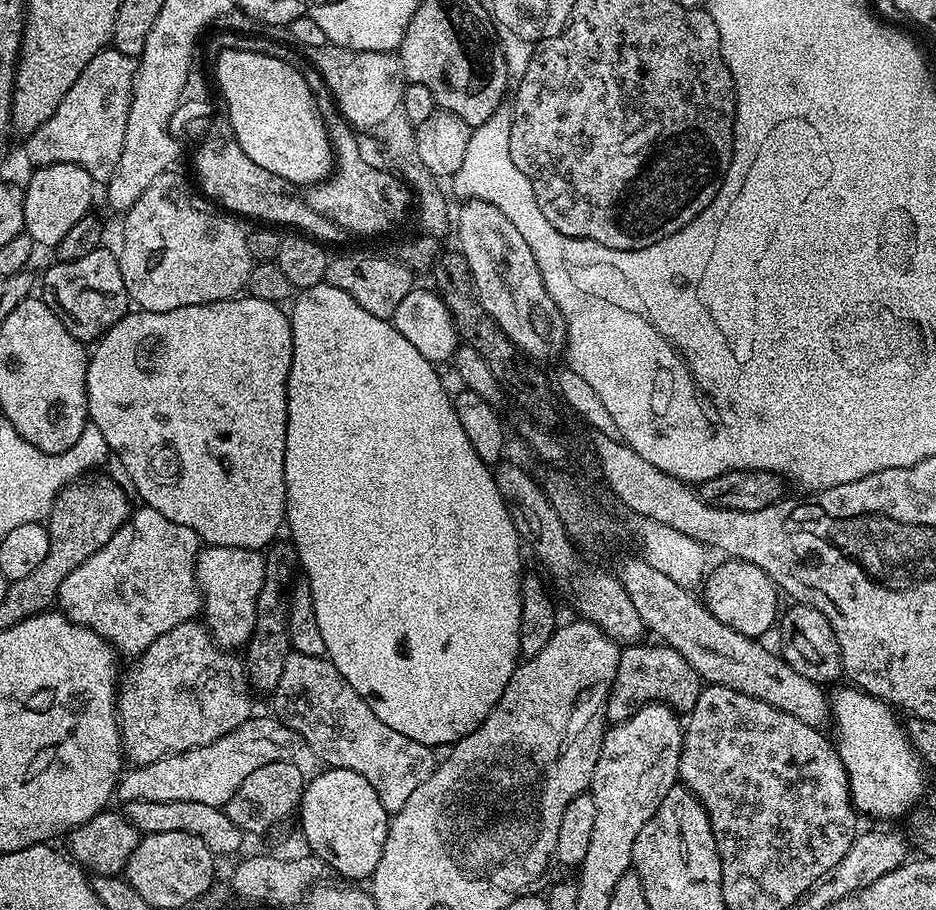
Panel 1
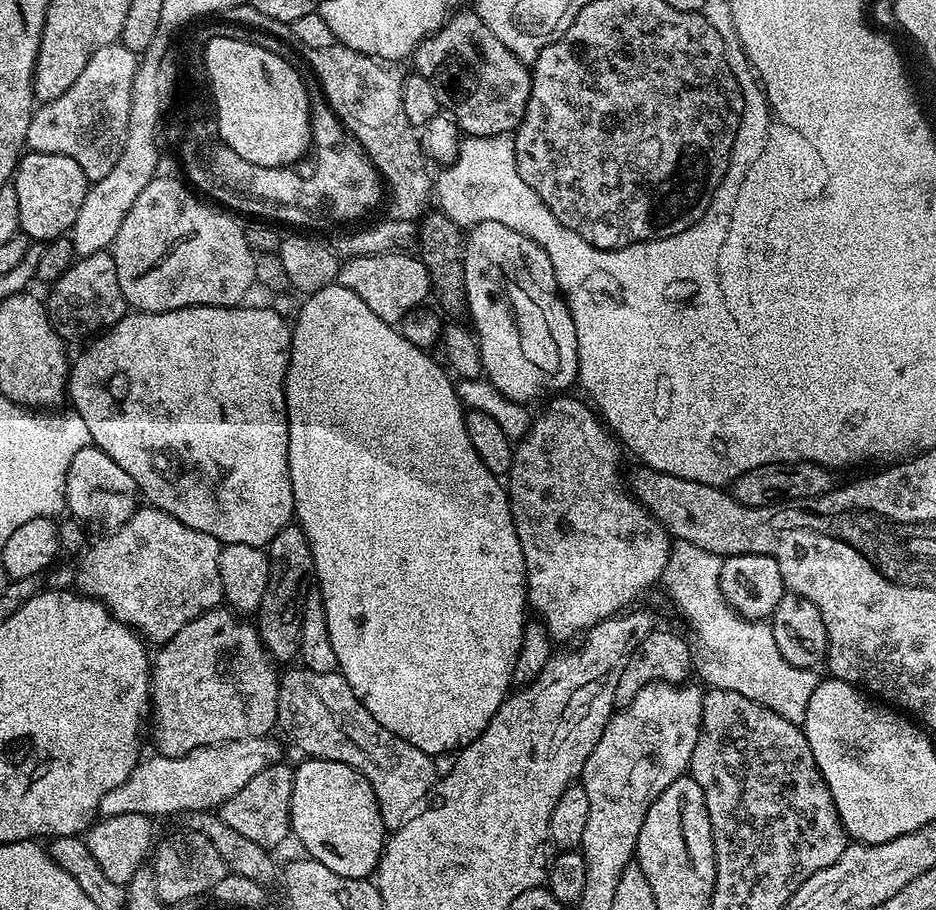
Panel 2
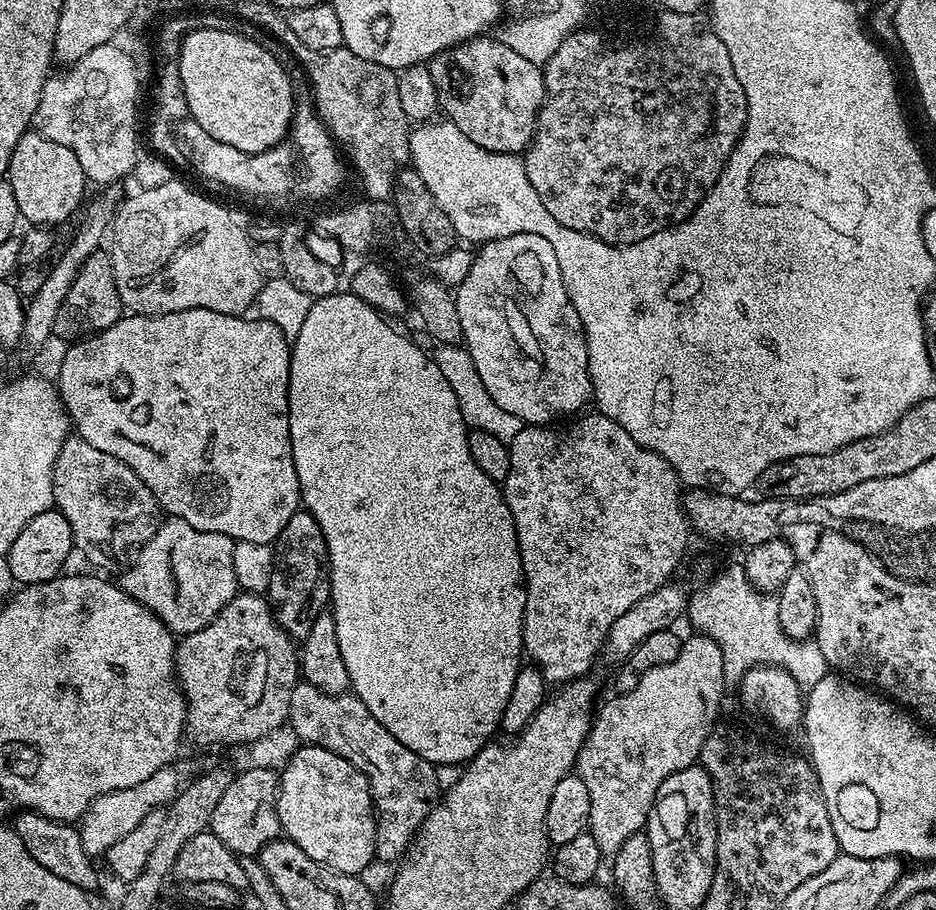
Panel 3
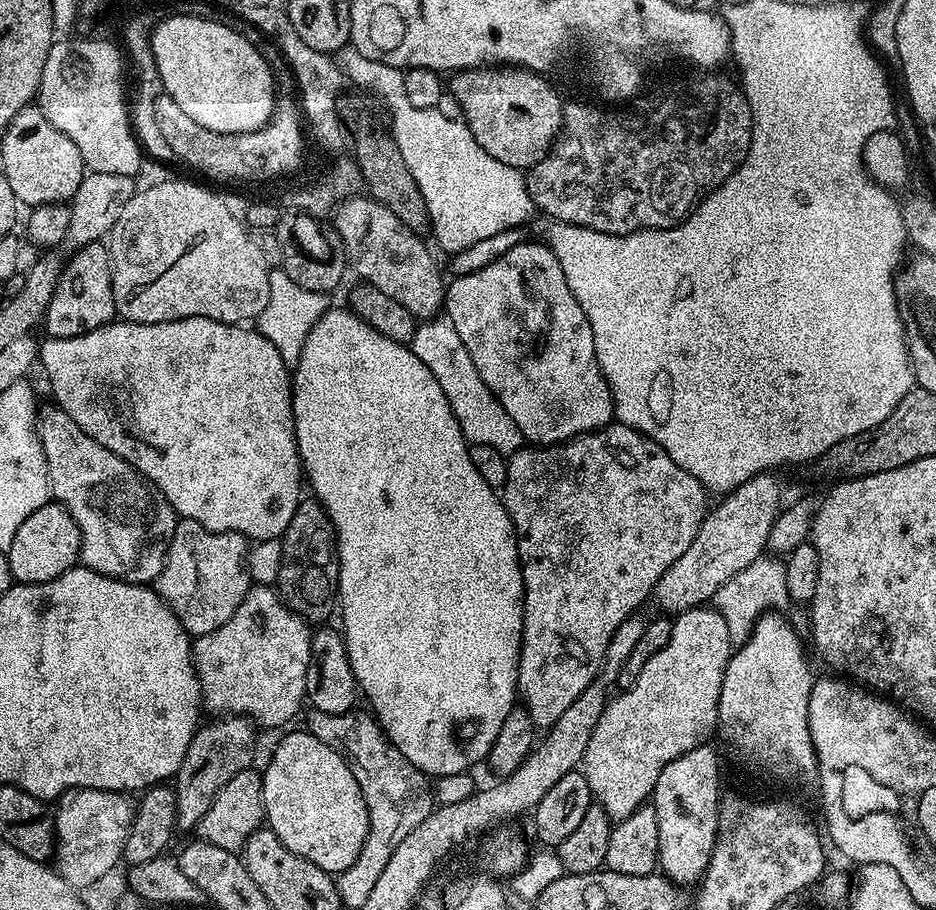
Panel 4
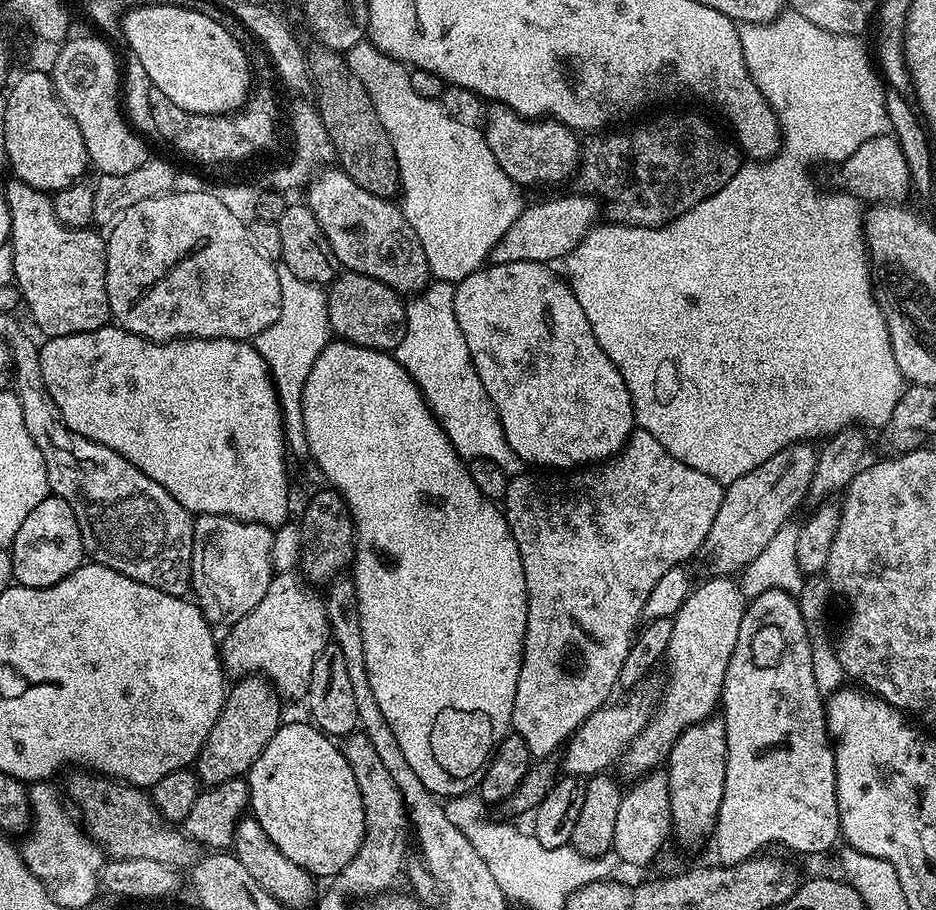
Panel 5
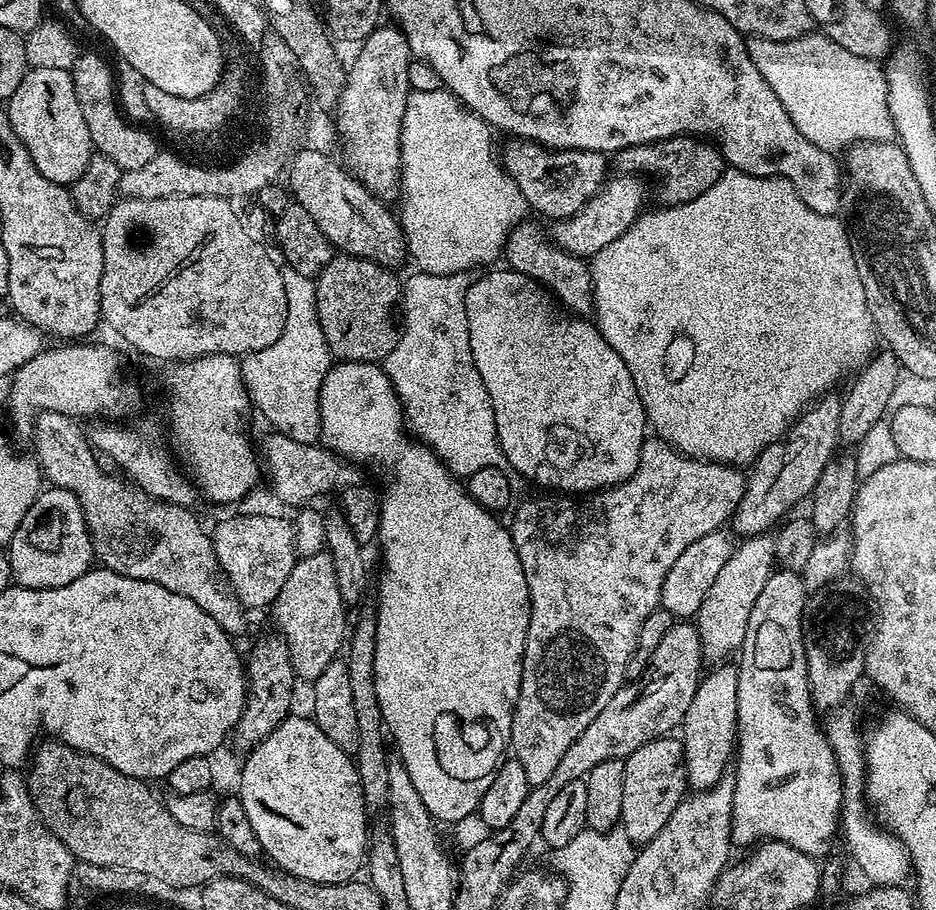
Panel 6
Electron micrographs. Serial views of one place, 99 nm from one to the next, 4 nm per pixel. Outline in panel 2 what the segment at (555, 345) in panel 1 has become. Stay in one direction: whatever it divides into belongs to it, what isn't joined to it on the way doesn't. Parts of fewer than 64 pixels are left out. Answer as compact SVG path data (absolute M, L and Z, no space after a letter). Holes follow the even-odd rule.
M483 220L480 224L473 224L464 242L464 289L466 290L466 298L464 299L466 312L469 317L472 315L470 324L474 329L476 341L480 345L483 375L506 398L510 398L516 404L528 406L531 405L531 400L541 399L540 401L543 401L545 398L567 393L571 389L568 387L577 383L578 334L574 334L574 318L570 314L563 296L560 295L560 288L554 278L554 266L550 266L550 258L546 258L546 250L542 250L542 246L538 246L530 238L510 230L510 226L502 226L502 222Z

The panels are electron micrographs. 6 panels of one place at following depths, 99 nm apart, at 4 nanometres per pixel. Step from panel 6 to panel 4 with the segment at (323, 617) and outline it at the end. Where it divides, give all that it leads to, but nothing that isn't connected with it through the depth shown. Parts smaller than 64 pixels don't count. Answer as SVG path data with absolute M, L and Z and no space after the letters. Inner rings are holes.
M267 584L249 587L246 598L230 622L218 626L218 630L210 630L210 634L202 634L192 640L192 665L196 668L202 704L212 714L226 716L247 716L261 729L280 728L288 724L300 712L308 690L308 663L312 660L313 629L308 621L292 612L280 599L279 591Z

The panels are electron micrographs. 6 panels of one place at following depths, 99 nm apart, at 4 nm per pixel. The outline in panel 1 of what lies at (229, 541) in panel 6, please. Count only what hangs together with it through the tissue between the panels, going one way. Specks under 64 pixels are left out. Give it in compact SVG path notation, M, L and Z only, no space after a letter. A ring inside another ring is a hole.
M137 507L98 554L90 554L78 570L70 570L70 574L62 578L62 586L56 595L59 611L75 624L87 624L121 657L141 656L150 642L162 638L162 634L174 630L174 626L182 626L182 622L201 615L202 597L200 583L196 580L196 557L201 547L200 535L190 530L190 526L178 526L178 522L170 522L166 514L158 514L153 508Z

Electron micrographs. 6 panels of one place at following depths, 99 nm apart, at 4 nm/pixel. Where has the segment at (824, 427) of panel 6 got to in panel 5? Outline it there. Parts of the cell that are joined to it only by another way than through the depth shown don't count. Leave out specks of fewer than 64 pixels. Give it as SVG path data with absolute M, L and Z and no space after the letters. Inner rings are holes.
M811 443L791 444L725 487L722 507L714 518L714 526L710 526L710 534L706 534L702 549L702 557L712 567L712 576L740 574L758 558L779 528L793 519L792 511L805 503L816 453Z

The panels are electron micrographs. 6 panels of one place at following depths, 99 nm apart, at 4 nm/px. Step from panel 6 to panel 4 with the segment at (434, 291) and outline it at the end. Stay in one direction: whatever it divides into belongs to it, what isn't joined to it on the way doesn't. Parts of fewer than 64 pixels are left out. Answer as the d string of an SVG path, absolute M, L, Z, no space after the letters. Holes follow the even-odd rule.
M446 318L423 321L412 335L410 347L423 365L430 368L430 374L438 378L438 386L442 386L442 394L446 394L446 402L450 402L450 410L469 445L490 446L505 458L520 451L525 443L523 434L514 426L514 418L502 410L502 402L498 402L486 382L482 382L478 366L474 366L462 338L458 338L458 330L454 330L450 321Z

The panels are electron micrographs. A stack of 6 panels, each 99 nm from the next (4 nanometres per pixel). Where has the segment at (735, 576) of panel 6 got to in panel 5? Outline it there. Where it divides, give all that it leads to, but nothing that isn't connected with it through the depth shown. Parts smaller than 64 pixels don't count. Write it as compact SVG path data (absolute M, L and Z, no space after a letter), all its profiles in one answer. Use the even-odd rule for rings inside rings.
M712 576L705 584L697 583L682 602L682 610L672 621L674 634L666 657L668 685L663 685L662 699L652 720L624 751L622 765L631 778L639 778L665 763L674 742L691 724L700 724L717 711L724 694L726 666L738 642L738 626L744 617L746 597L732 576Z

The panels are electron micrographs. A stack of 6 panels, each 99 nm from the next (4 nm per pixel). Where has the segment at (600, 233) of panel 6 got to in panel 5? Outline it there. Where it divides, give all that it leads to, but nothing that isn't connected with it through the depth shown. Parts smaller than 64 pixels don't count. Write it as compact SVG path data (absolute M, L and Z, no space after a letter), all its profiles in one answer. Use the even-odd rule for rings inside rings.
M564 196L561 200L544 200L541 204L521 207L510 230L498 238L490 260L493 264L506 262L538 262L551 265L552 260L563 261L586 238L590 229L596 227L602 208L595 196Z

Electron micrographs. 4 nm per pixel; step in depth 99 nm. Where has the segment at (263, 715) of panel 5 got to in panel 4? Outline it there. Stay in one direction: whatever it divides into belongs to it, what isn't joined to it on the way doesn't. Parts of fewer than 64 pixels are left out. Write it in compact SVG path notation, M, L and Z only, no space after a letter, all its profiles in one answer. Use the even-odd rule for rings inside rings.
M221 715L213 724L205 723L196 729L194 738L186 750L186 758L182 758L182 766L174 777L174 791L176 793L176 826L181 833L199 829L202 818L206 818L206 810L218 798L218 790L234 778L234 774L242 774L242 770L253 767L252 759L256 756L256 732L253 721L247 716Z

